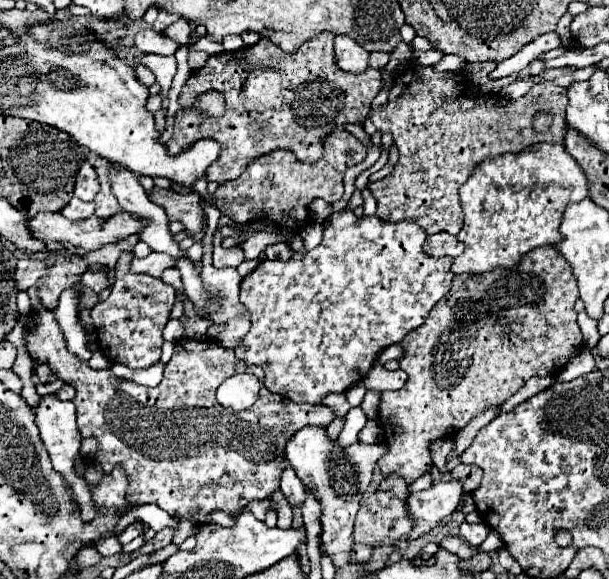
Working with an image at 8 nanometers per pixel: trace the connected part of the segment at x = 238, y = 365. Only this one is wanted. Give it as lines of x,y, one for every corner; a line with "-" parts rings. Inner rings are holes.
38,310
36,328
28,336
28,350
36,358
36,362
46,362
52,372
58,374
58,378
76,388
76,398
72,402
76,406
78,430
82,436
96,436
96,460
102,464
104,472
110,472
116,464
122,464
126,468
130,482
130,504
152,502
168,514
186,518
194,524
202,524
204,516
212,510
234,514
240,512
254,498
268,498
280,486
280,474
284,470
284,432
292,434
302,426
326,428
336,418
334,410
324,404
282,404
282,398
268,388
260,390
258,402
254,402
248,410
236,412
230,408
222,408
216,402
216,388
222,384
224,378
240,372
250,372
264,380
264,372
258,366
246,366
234,356
232,348
222,348
212,340
178,340
174,354
166,364
164,378
156,388
116,378
114,374
110,374
110,370
92,370
84,360
78,360
74,354
68,352
66,340
50,310

